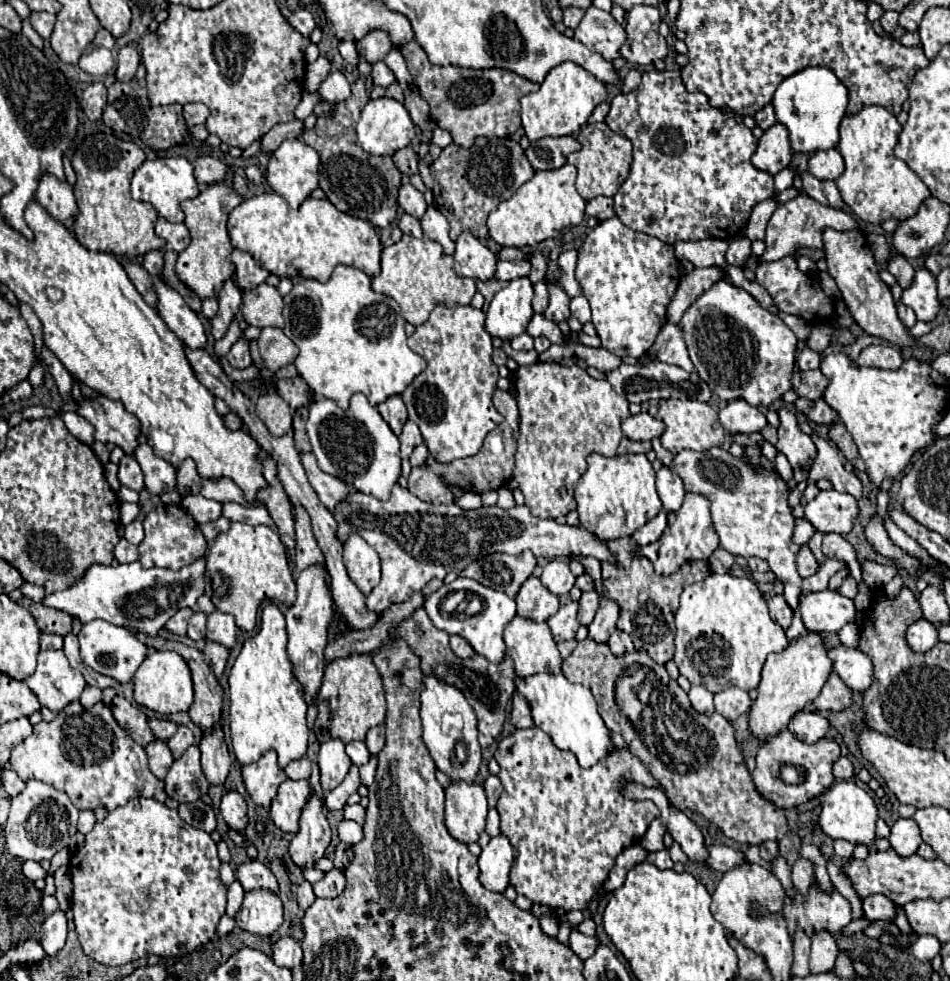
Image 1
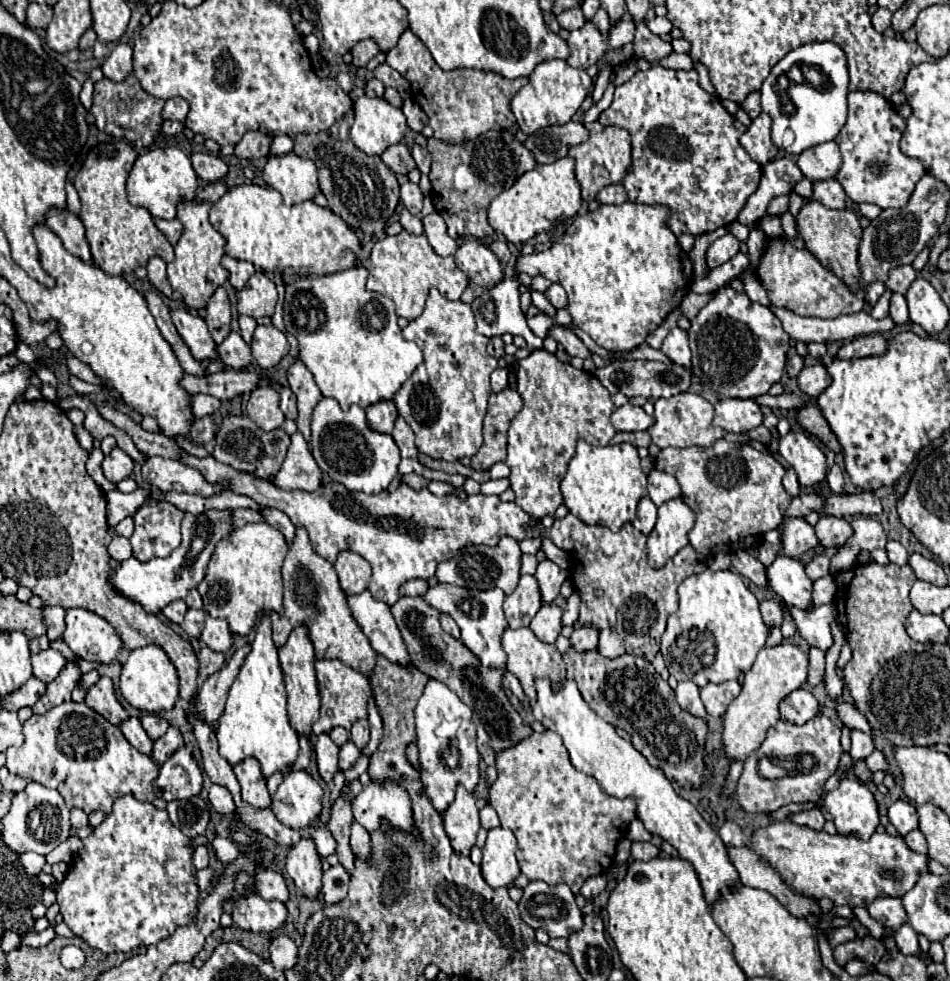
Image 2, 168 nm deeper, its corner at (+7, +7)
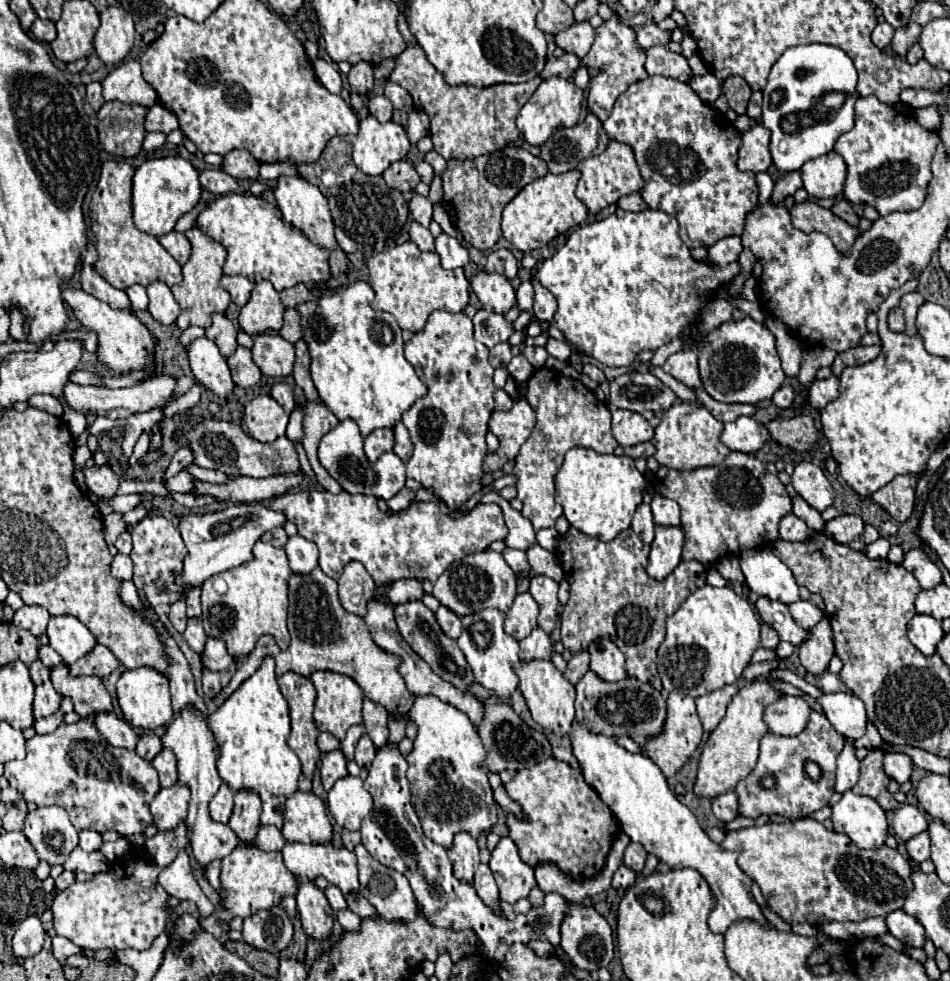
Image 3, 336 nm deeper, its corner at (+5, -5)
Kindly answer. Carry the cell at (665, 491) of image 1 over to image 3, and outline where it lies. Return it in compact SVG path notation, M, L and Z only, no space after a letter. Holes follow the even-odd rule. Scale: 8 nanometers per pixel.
M656 494L650 506L652 506L652 514L654 514L656 524L660 524L660 526L680 526L680 508L674 500Z

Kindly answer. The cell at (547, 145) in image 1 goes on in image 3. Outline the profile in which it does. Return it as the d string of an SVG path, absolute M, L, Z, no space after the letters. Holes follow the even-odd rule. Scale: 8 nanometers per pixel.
M588 112L584 122L556 130L552 138L540 146L540 158L548 164L552 174L562 174L574 170L580 160L602 154L608 142L602 122Z

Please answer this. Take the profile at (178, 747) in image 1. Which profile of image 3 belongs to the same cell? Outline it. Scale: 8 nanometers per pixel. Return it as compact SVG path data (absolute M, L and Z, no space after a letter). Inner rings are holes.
M162 750L158 752L158 756L152 760L152 766L156 768L156 772L160 774L160 784L172 786L178 778L176 778L176 756L170 750Z

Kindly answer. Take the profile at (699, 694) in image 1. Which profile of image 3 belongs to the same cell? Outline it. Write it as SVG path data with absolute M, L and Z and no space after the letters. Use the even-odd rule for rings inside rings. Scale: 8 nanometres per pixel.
M670 692L668 700L666 700L666 710L668 710L668 714L666 714L666 722L664 722L662 732L646 738L646 744L642 746L642 754L648 756L654 764L658 764L662 774L666 778L670 778L688 762L688 758L696 750L696 746L700 744L700 740L702 740L702 724L700 724L698 714L696 714L694 698L690 698L690 696Z

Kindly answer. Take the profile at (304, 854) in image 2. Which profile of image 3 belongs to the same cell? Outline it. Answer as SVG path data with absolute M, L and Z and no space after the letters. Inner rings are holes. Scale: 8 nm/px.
M300 884L296 900L306 936L314 940L328 938L332 934L334 916L324 892L316 884Z

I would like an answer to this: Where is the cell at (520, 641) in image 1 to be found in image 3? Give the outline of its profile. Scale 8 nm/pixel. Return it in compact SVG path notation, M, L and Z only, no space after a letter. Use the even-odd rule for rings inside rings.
M534 660L534 662L522 662L516 668L520 676L520 690L526 698L526 704L532 712L532 718L536 724L542 724L544 728L552 730L558 736L568 736L572 732L572 724L576 720L574 716L574 700L576 700L576 690L574 686L560 674L554 664L548 660Z

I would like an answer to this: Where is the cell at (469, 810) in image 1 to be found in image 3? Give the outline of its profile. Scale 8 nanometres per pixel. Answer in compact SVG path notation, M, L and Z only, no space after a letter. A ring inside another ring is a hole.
M460 832L454 838L454 846L448 850L448 856L450 856L450 862L454 866L454 876L462 884L472 884L474 870L480 864L480 854L478 854L476 840L468 832Z

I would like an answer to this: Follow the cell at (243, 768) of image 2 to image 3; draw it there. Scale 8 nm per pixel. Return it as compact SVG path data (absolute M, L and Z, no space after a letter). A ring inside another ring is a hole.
M236 792L234 794L234 812L230 816L228 826L242 842L254 842L256 832L260 828L260 812L262 804L254 792Z

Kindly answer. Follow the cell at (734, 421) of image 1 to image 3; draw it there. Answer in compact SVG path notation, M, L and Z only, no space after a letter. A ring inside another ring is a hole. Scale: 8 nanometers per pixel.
M740 416L740 418L724 424L724 432L722 432L720 440L730 450L754 454L768 440L768 430L764 428L764 424L758 424L750 416Z

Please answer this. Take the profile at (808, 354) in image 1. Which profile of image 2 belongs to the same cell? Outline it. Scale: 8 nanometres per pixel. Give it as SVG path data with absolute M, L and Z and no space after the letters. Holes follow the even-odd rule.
M794 354L794 356L788 360L788 364L786 364L786 372L790 374L790 378L796 378L798 372L800 372L800 368L804 368L804 358L802 358L800 354Z

